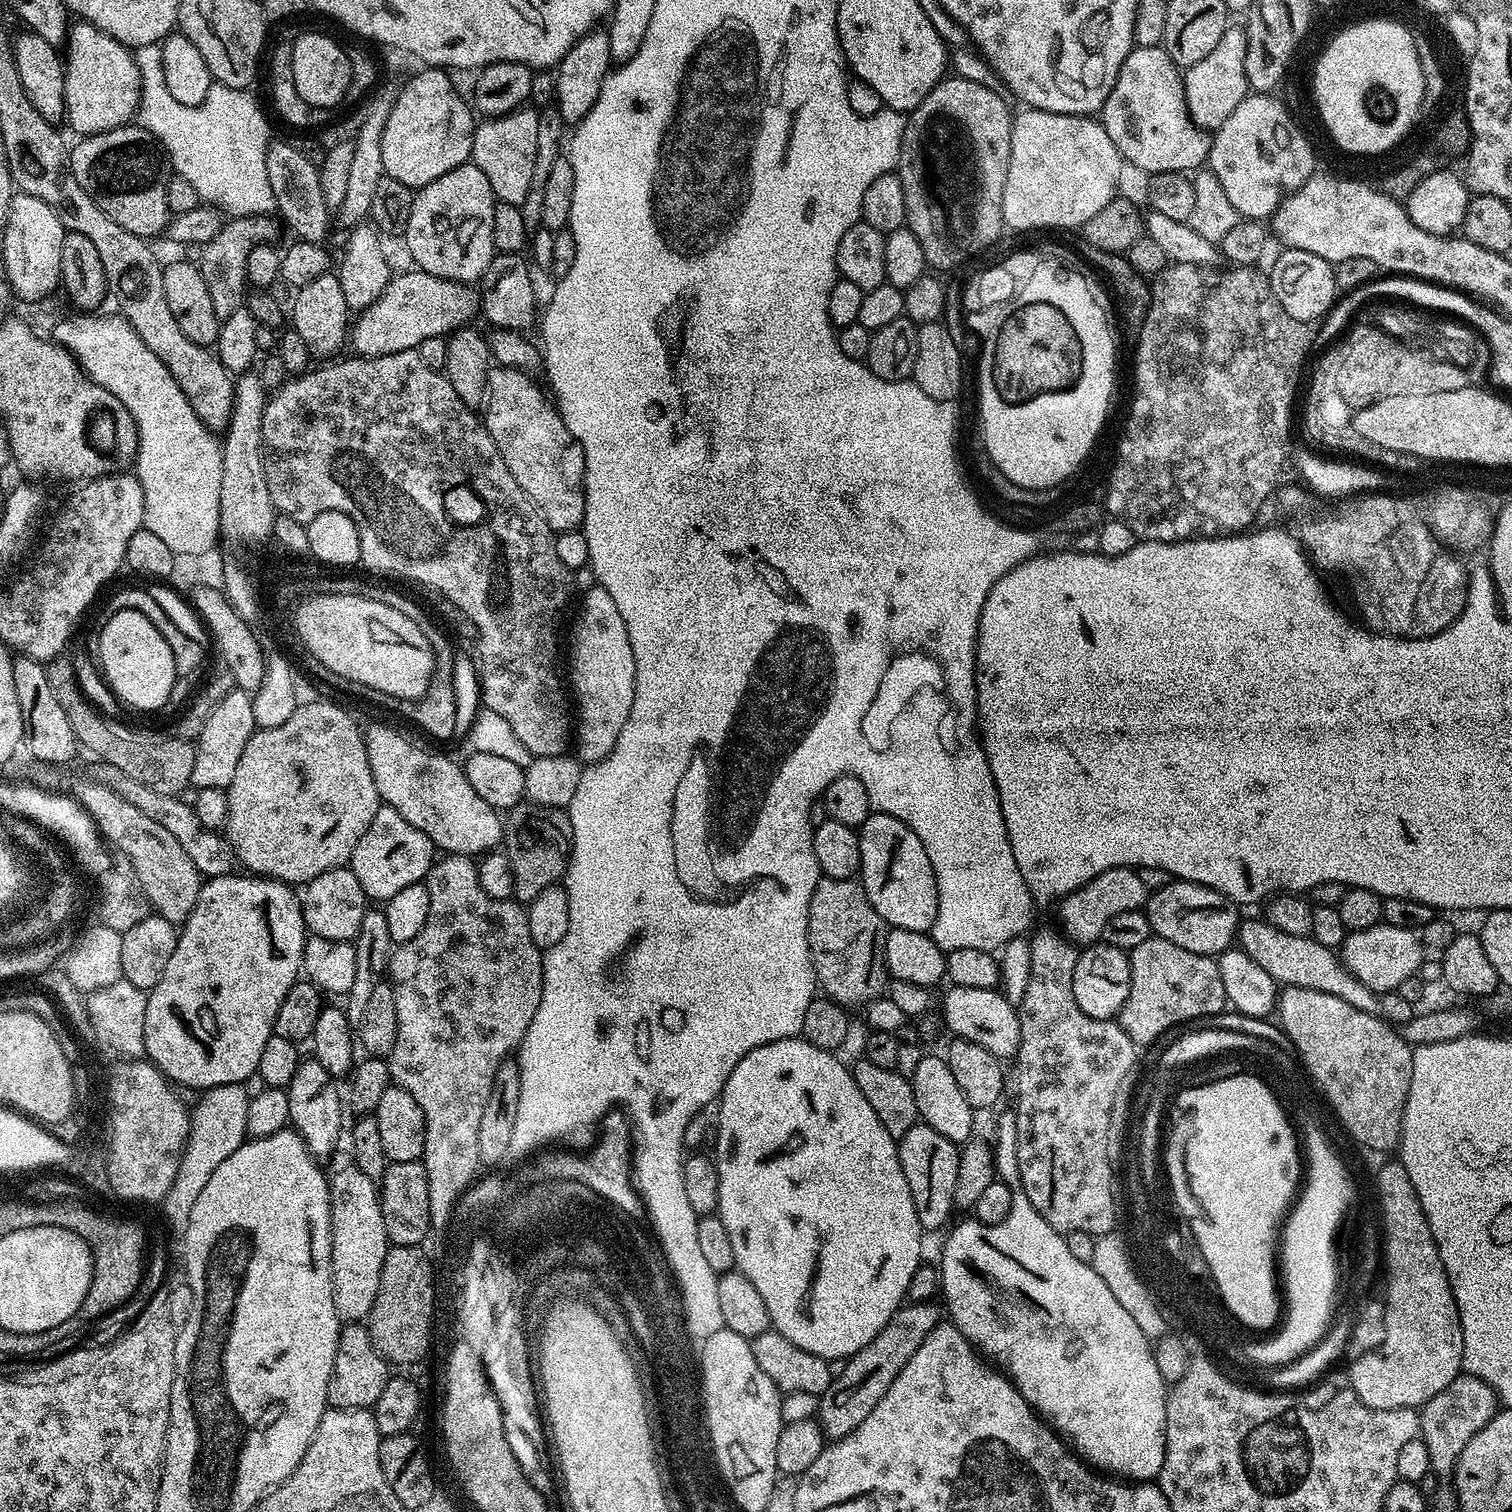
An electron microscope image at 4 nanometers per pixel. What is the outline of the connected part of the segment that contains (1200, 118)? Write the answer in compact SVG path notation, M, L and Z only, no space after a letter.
M1229 26L1218 41L1218 46L1202 58L1202 62L1194 62L1183 73L1184 101L1188 103L1188 115L1192 123L1201 130L1216 130L1222 125L1238 104L1249 95L1250 87L1246 74L1246 54L1248 36L1243 27Z

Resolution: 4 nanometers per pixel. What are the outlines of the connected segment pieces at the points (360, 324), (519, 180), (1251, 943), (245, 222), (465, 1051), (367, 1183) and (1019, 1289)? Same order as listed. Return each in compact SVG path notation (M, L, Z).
M411 270L393 275L384 287L384 292L374 301L370 307L364 309L355 317L354 323L350 328L350 348L358 356L385 356L395 352L411 352L419 349L426 338L435 336L447 337L456 331L471 325L475 316L479 317L482 312L482 296L479 291L475 292L471 283L463 280L447 280L432 276L428 272Z
M525 106L505 116L481 119L475 125L470 160L486 174L486 182L490 182L490 190L499 203L523 206L530 194L538 158L539 117L540 112L535 107Z
M1245 917L1237 929L1237 943L1248 957L1253 958L1279 985L1302 989L1314 989L1320 993L1332 993L1349 1002L1356 1010L1377 1015L1380 1010L1380 996L1364 983L1350 975L1339 955L1322 946L1312 937L1285 934L1268 921Z
M271 215L229 219L221 225L218 234L214 234L214 238L210 238L210 242L199 249L198 265L202 276L206 278L210 299L214 301L214 314L218 314L220 320L230 318L230 314L234 314L238 307L238 300L232 292L240 292L246 288L246 258L250 250L254 250L258 244L267 244L277 239L276 224L272 219Z
M455 854L441 857L426 877L430 894L426 926L410 942L393 947L387 970L398 1010L398 1038L390 1057L392 1079L395 1087L405 1088L414 1102L422 1106L426 1118L422 1163L430 1178L430 1214L432 1228L436 1230L447 1229L460 1196L481 1171L478 1128L490 1100L495 1074L504 1060L521 1047L528 1027L534 1022L534 1014L538 1014L544 989L542 949L530 934L525 905L515 899L490 898L482 890L482 882L478 882L478 864L473 857Z
M355 1166L331 1173L328 1193L332 1199L332 1297L344 1322L367 1321L378 1294L382 1262L390 1241L380 1209L380 1189Z
M1023 1190L1015 1193L1010 1214L1002 1222L982 1224L975 1218L969 1220L969 1224L960 1224L949 1234L948 1241L944 1244L944 1253L941 1254L940 1260L938 1259L942 1297L944 1296L945 1300L943 1303L946 1305L947 1315L948 1312L952 1315L949 1316L951 1323L955 1324L960 1333L972 1343L973 1348L983 1353L997 1369L1002 1370L1003 1375L1015 1384L1025 1402L1031 1404L1033 1409L1057 1433L1063 1434L1069 1441L1072 1439L1097 1469L1108 1474L1115 1474L1120 1478L1127 1478L1132 1482L1155 1481L1164 1465L1164 1427L1166 1426L1168 1397L1162 1374L1158 1374L1158 1362L1149 1337L1145 1336L1142 1330L1138 1330L1138 1322L1134 1322L1134 1318L1126 1314L1124 1307L1118 1303L1118 1298L1110 1294L1110 1286L1106 1286L1106 1282L1098 1278L1092 1265L1078 1262L1078 1258L1070 1254L1064 1236L1055 1232L1040 1217L1038 1210L1034 1210L1030 1198Z

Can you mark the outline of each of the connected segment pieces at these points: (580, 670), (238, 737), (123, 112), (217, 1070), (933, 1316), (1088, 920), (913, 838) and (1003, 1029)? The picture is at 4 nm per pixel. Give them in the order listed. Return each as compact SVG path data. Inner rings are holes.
M592 586L580 604L576 625L572 628L570 692L574 697L575 711L578 713L574 720L574 748L577 748L575 751L581 761L599 762L612 753L614 742L618 742L618 734L622 734L622 726L626 726L630 718L630 706L634 706L635 685L634 650L630 646L630 634L626 630L626 622L622 622L622 614L618 614L618 606L614 606L614 598L610 598L607 590Z
M233 690L218 702L218 706L206 718L206 726L202 726L200 735L195 741L196 758L192 766L193 785L197 789L227 789L234 778L234 770L238 770L238 758L242 758L242 750L246 750L246 742L257 731L252 709L252 696L243 690Z
M76 22L69 27L67 48L64 74L66 124L80 132L76 134L81 137L125 127L140 107L140 75L135 55L113 36L87 22Z
M240 874L244 876L213 876L205 879L200 886L197 904L193 912L189 914L179 929L176 937L176 949L170 954L170 962L166 962L166 970L162 970L162 978L147 993L148 1005L145 1012L145 1050L146 1056L151 1063L155 1064L165 1077L173 1085L185 1084L188 1088L200 1088L207 1090L217 1088L223 1084L242 1084L248 1075L252 1075L260 1067L262 1058L262 1046L274 1035L272 1027L278 1018L278 1006L282 1006L282 998L290 990L290 986L296 983L302 972L304 963L304 942L306 929L304 927L304 909L289 885L280 880L261 878L255 874Z
M908 1302L905 1303L882 1326L882 1330L862 1350L858 1350L853 1356L843 1361L844 1369L835 1373L832 1385L825 1390L820 1397L820 1411L818 1413L819 1423L824 1429L825 1437L835 1442L843 1436L849 1436L866 1418L870 1418L870 1410L878 1406L882 1394L890 1390L890 1382L898 1378L902 1366L914 1358L914 1350L926 1342L936 1325L941 1323L942 1308L936 1302ZM941 1312L941 1316L940 1316Z
M1111 868L1083 884L1076 892L1069 892L1059 901L1060 924L1065 936L1077 946L1095 944L1106 930L1106 922L1126 910L1141 911L1147 905L1150 893L1134 868Z
M873 811L858 831L862 850L858 880L871 905L892 928L928 932L938 914L938 886L918 834L914 834L906 822L878 811Z
M949 987L944 996L942 1024L953 1033L953 1037L974 1042L982 1050L990 1050L1001 1062L1013 1059L1020 1045L1020 1013L1017 1005L1012 1004L996 988L958 988Z

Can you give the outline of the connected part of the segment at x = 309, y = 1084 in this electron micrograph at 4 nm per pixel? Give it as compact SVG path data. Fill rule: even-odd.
M314 1058L301 1059L294 1078L287 1084L289 1121L291 1127L303 1138L313 1157L331 1157L341 1147L340 1127L344 1124L344 1112L340 1109L340 1092L335 1088L332 1075Z

